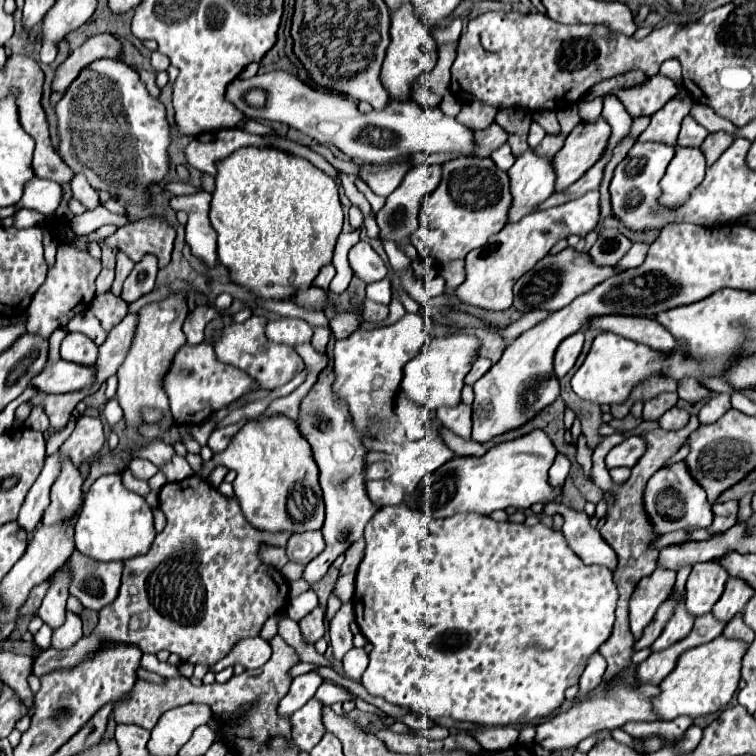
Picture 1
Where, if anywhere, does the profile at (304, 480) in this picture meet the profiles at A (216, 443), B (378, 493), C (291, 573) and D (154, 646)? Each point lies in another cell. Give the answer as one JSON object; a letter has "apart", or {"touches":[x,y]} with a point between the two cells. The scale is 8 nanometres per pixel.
{"A":{"touches":[231,439]},"B":"apart","C":"apart","D":{"touches":[256,526]}}

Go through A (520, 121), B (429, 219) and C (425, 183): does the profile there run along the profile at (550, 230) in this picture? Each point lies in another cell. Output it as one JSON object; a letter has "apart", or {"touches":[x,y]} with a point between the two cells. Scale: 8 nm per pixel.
{"A":"apart","B":{"touches":[485,243]},"C":"apart"}

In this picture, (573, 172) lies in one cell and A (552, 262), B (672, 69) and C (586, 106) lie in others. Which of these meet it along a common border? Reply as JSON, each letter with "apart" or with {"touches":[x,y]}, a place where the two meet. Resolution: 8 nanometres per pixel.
{"A":"apart","B":"apart","C":{"touches":[589,121]}}

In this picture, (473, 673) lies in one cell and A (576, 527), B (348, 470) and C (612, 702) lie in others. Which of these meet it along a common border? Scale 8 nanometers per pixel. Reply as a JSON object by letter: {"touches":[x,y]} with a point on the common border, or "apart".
{"A":{"touches":[581,558]},"B":{"touches":[367,523]},"C":{"touches":[546,718]}}

